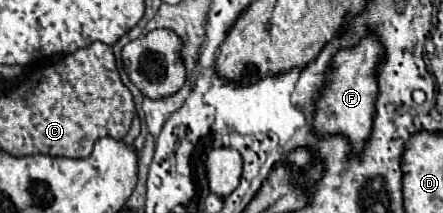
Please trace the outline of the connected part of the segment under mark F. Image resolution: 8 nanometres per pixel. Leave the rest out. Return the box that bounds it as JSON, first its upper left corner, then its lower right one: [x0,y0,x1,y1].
[314,35,382,151]

